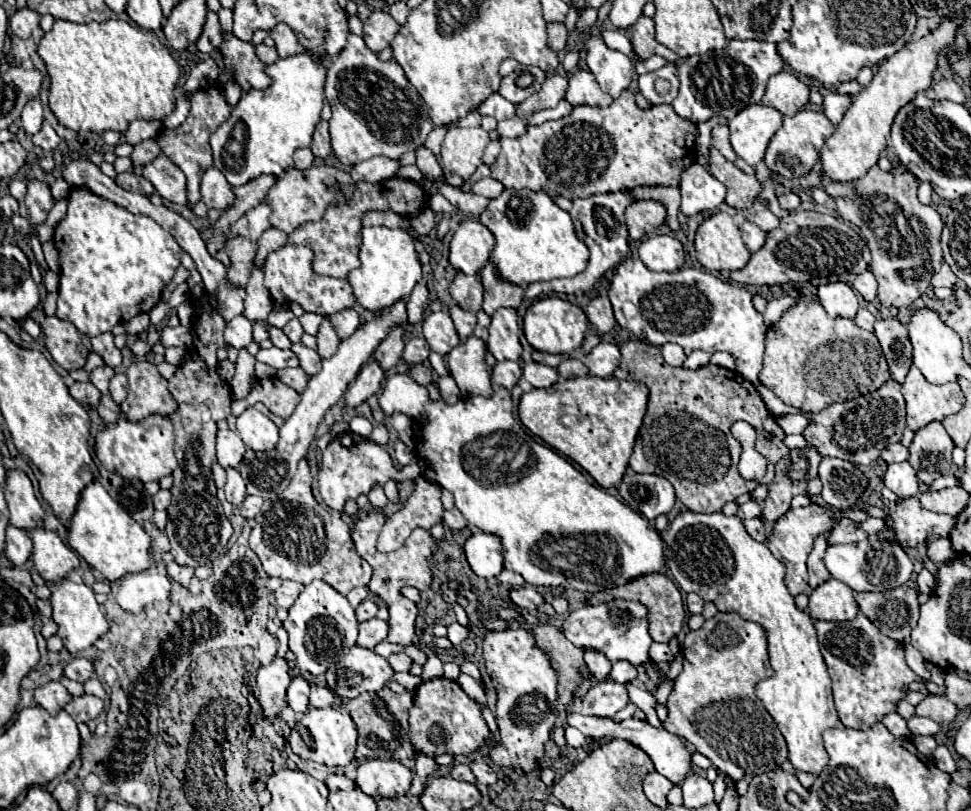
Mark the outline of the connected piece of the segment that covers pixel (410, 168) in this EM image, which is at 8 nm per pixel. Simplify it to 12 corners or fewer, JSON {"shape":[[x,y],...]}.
{"shape":[[416,164],[400,168],[398,177],[417,182],[423,179],[423,174]]}

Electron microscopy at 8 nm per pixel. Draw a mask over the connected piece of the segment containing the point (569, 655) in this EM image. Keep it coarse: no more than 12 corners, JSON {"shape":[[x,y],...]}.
{"shape":[[551,623],[531,631],[559,673],[559,701],[571,705],[585,651]]}

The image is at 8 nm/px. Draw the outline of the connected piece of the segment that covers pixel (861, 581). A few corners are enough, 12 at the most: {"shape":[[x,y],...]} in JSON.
{"shape":[[877,537],[829,545],[825,565],[853,591],[901,587],[913,563]]}

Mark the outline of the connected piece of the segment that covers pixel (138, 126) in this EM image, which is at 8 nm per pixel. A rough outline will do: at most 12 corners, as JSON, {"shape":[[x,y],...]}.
{"shape":[[137,119],[129,125],[125,141],[137,145],[157,137],[163,119]]}

